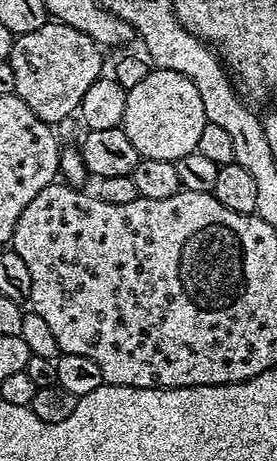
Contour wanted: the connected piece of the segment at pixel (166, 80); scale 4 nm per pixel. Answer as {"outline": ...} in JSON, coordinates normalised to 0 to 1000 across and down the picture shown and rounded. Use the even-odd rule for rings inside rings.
{"outline":[[[549,150],[502,182],[484,184],[458,200],[451,252],[437,278],[466,295],[466,304],[480,304],[480,321],[495,321],[505,343],[635,351],[653,347],[653,338],[708,332],[726,286],[736,284],[747,267],[726,208],[715,204],[711,191],[697,191],[682,171],[621,152]]]}

